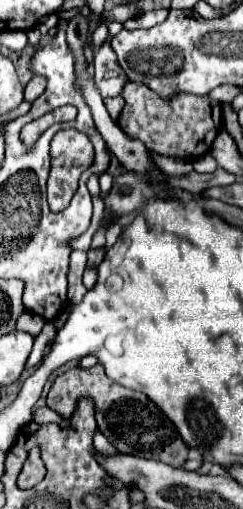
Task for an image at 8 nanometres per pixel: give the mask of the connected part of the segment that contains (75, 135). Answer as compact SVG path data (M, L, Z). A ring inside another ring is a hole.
M63 129L51 141L51 173L47 181L47 199L53 213L69 207L79 185L79 177L93 165L94 149L85 135L75 129Z

